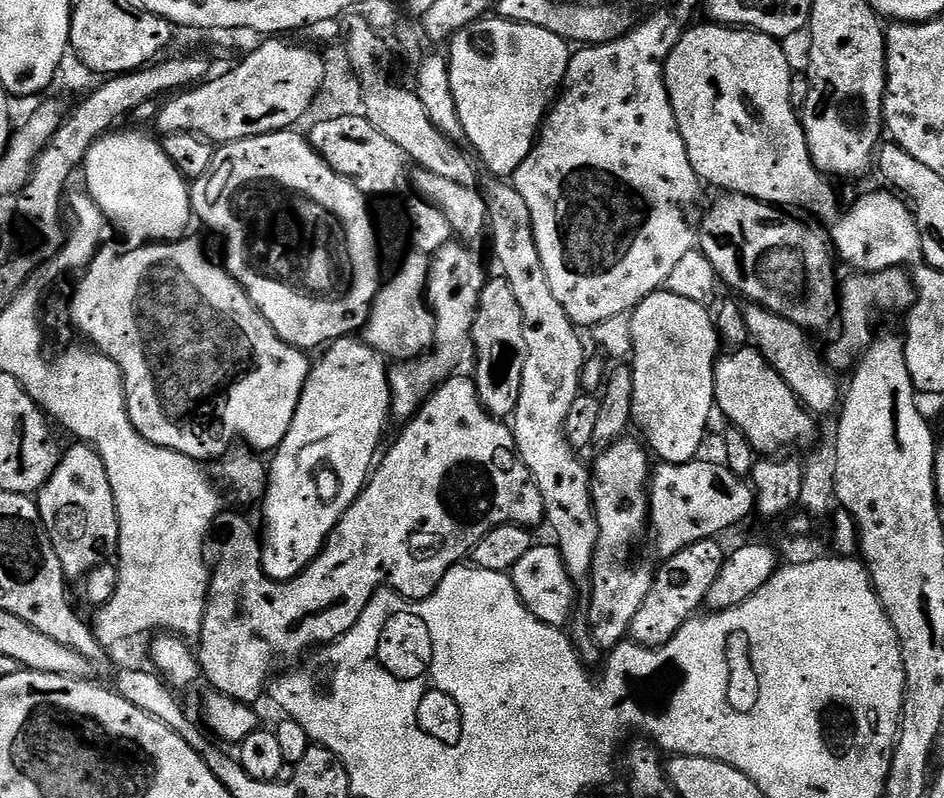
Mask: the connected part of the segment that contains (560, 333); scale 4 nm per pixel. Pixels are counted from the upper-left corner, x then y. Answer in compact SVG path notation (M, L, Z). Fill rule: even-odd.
M488 178L482 187L484 203L488 205L488 228L492 232L492 252L500 263L503 279L510 282L510 290L514 290L514 298L518 298L518 306L522 306L522 322L526 334L526 366L522 366L522 390L518 390L518 406L512 411L510 427L516 443L516 453L520 461L526 465L532 476L532 483L538 486L544 503L544 519L547 527L556 531L554 546L560 552L566 572L570 574L572 583L581 597L588 598L592 594L592 563L596 557L598 546L598 518L596 508L592 504L592 474L589 465L583 464L578 452L572 448L564 433L567 414L570 406L581 395L582 385L580 374L584 371L586 353L580 341L577 325L562 310L562 302L554 298L554 290L550 290L550 282L546 278L546 270L542 266L542 258L538 254L538 242L534 238L534 230L530 222L530 210L518 194L515 183L504 178Z

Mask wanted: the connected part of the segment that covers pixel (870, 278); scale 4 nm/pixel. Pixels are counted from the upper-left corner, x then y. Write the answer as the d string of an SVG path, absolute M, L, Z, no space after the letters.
M904 268L852 274L852 277L845 284L843 281L838 288L838 320L839 323L844 323L844 333L829 346L828 352L826 348L827 363L836 370L848 367L851 369L862 349L869 343L868 331L872 328L872 315L883 308L893 308L894 311L904 314L915 302L916 289L911 275Z

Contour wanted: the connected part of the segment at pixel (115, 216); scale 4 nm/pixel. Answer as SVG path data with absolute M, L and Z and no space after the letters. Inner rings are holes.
M113 130L100 137L98 143L95 144L88 151L88 156L85 158L82 165L82 176L84 172L84 180L86 185L86 191L89 196L92 197L92 201L96 203L103 211L105 216L108 217L109 221L113 225L116 224L124 231L124 236L128 240L133 240L134 243L143 245L145 242L171 242L174 240L181 239L185 235L184 232L188 228L188 223L193 223L194 213L192 211L192 193L190 191L189 181L185 180L184 175L174 166L174 162L170 162L170 158L166 158L164 153L163 143L155 135L147 136L144 132L120 132L121 130Z

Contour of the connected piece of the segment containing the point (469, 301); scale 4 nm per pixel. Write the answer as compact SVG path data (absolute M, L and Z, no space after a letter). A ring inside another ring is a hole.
M463 243L444 244L433 255L428 270L426 299L436 317L434 350L414 359L391 365L388 384L392 387L391 415L411 418L424 405L425 400L457 371L464 355L473 351L472 327L476 321L476 308L486 283L484 264L476 252L471 252Z

